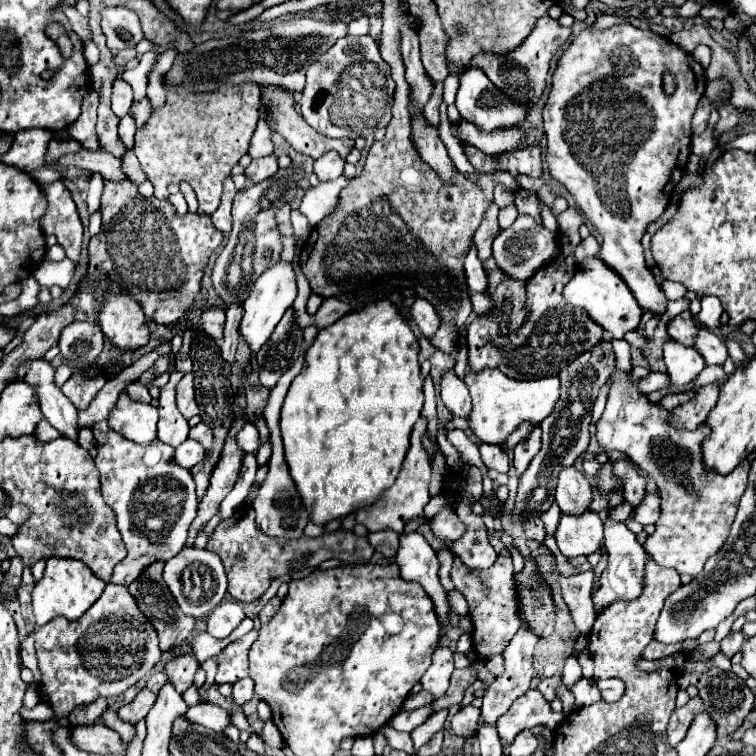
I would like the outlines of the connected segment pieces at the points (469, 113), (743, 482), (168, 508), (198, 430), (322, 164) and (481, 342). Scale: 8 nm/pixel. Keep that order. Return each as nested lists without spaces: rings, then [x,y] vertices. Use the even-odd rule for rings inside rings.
[[[466,67],[464,73],[460,73],[456,107],[466,121],[472,121],[474,125],[480,125],[480,129],[526,125],[526,119],[528,119],[528,107],[520,105],[520,103],[514,103],[504,93],[500,93],[496,89],[496,85],[492,85],[492,81],[486,77],[486,73],[482,69],[476,69],[476,67]]]
[[[614,373],[610,377],[610,381],[612,381],[612,385],[610,385],[606,409],[600,417],[600,423],[596,423],[598,443],[604,451],[616,449],[616,451],[624,453],[632,463],[638,465],[638,469],[642,469],[644,475],[650,475],[660,489],[662,515],[656,521],[656,531],[652,535],[648,535],[644,549],[658,565],[672,567],[682,575],[696,577],[696,573],[700,573],[700,569],[704,567],[708,557],[712,557],[724,545],[724,541],[730,533],[730,525],[736,517],[740,497],[748,485],[750,463],[744,459],[740,463],[740,467],[736,467],[726,477],[716,475],[716,473],[704,473],[704,467],[700,461],[700,439],[704,439],[704,433],[708,433],[708,429],[704,429],[704,425],[700,425],[696,431],[672,429],[668,425],[668,411],[660,409],[656,403],[650,403],[646,399],[646,395],[640,395],[636,389],[636,379],[632,381],[630,373]]]
[[[106,421],[92,425],[96,441],[94,465],[100,471],[102,497],[116,513],[128,555],[112,573],[110,583],[128,587],[140,573],[156,563],[168,561],[182,551],[188,537],[188,525],[196,517],[196,487],[190,471],[178,469],[172,461],[174,448],[158,439],[150,444],[137,444],[108,429]]]
[[[198,423],[196,427],[192,427],[188,437],[194,439],[194,441],[198,441],[204,449],[208,449],[212,445],[212,429],[206,423]]]
[[[328,151],[324,157],[314,161],[314,173],[318,175],[320,181],[332,181],[342,175],[344,163],[346,161],[336,151]]]
[[[576,207],[556,215],[558,235],[560,235],[560,255],[540,269],[526,283],[526,305],[528,317],[524,323],[512,331],[508,327],[508,315],[512,307],[504,303],[502,309],[492,309],[486,315],[478,315],[468,325],[468,363],[470,369],[500,369],[508,377],[516,379],[540,379],[558,375],[564,365],[570,365],[576,357],[592,349],[604,339],[604,329],[596,325],[584,309],[576,309],[566,303],[562,289],[576,275],[578,263],[574,259],[576,245],[582,241],[578,227],[584,223]]]

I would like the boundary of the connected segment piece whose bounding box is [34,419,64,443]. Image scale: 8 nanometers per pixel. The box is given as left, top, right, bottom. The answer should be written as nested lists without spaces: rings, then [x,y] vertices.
[[[40,421],[38,425],[36,425],[36,431],[34,431],[34,437],[36,437],[36,441],[38,443],[48,443],[48,441],[54,441],[54,439],[58,439],[58,437],[64,437],[56,427],[52,427],[48,421]]]

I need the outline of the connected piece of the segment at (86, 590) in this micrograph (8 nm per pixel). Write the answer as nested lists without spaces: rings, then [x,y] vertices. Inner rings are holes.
[[[52,557],[46,561],[44,577],[36,583],[32,591],[32,605],[34,605],[35,627],[48,623],[56,615],[64,615],[68,621],[76,621],[82,617],[102,595],[106,583],[100,581],[82,561],[74,559],[58,559]]]

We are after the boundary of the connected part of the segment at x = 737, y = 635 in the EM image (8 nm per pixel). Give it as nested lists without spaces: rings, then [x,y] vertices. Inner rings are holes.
[[[732,631],[732,633],[728,633],[728,635],[722,639],[720,651],[730,659],[736,651],[740,651],[742,643],[744,643],[744,633],[742,633],[742,631]]]

